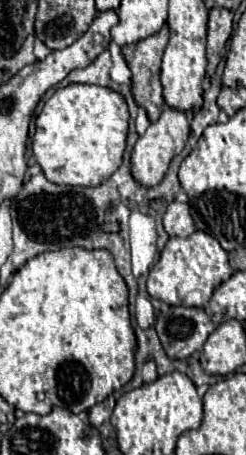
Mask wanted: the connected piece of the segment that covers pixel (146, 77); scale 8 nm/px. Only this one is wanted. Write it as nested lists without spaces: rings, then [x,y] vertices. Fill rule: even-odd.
[[[164,25],[158,33],[124,45],[122,53],[126,63],[132,69],[132,93],[138,105],[144,105],[150,121],[160,117],[160,109],[164,107],[162,85],[160,85],[160,63],[164,49],[168,45],[168,25]]]

